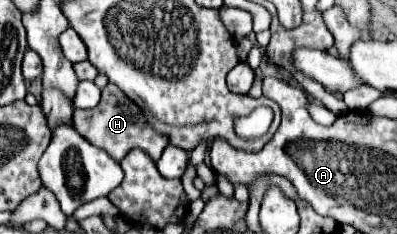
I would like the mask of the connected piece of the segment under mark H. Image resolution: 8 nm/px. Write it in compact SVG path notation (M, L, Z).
M107 83L107 87L101 91L101 101L99 101L97 107L93 107L93 109L75 109L73 127L89 143L93 143L95 147L105 149L115 161L121 161L135 147L143 149L153 161L157 161L161 157L163 149L169 143L169 139L165 135L155 133L147 125L141 109L113 83Z

